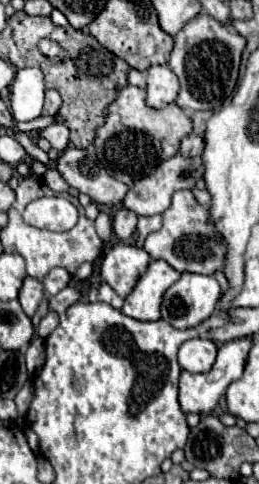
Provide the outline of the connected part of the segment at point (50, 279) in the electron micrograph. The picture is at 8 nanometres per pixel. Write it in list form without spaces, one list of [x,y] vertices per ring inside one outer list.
[[[55,268],[51,270],[45,280],[43,280],[43,286],[45,286],[45,292],[47,296],[55,296],[59,290],[63,290],[65,286],[69,286],[69,280],[71,280],[71,274],[65,270],[65,268]]]

